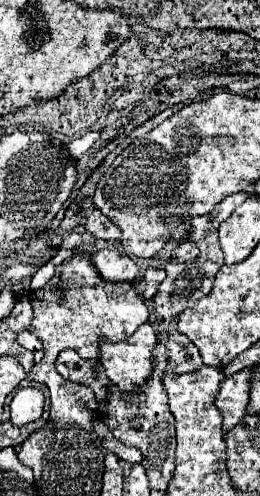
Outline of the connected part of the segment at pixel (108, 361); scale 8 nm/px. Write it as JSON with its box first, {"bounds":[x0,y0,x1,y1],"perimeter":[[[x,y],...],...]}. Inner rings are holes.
{"bounds":[99,323,157,393],"perimeter":[[[143,323],[129,339],[119,343],[101,343],[99,361],[105,367],[107,377],[119,387],[119,391],[131,393],[153,375],[153,347],[157,335],[149,323]]]}

